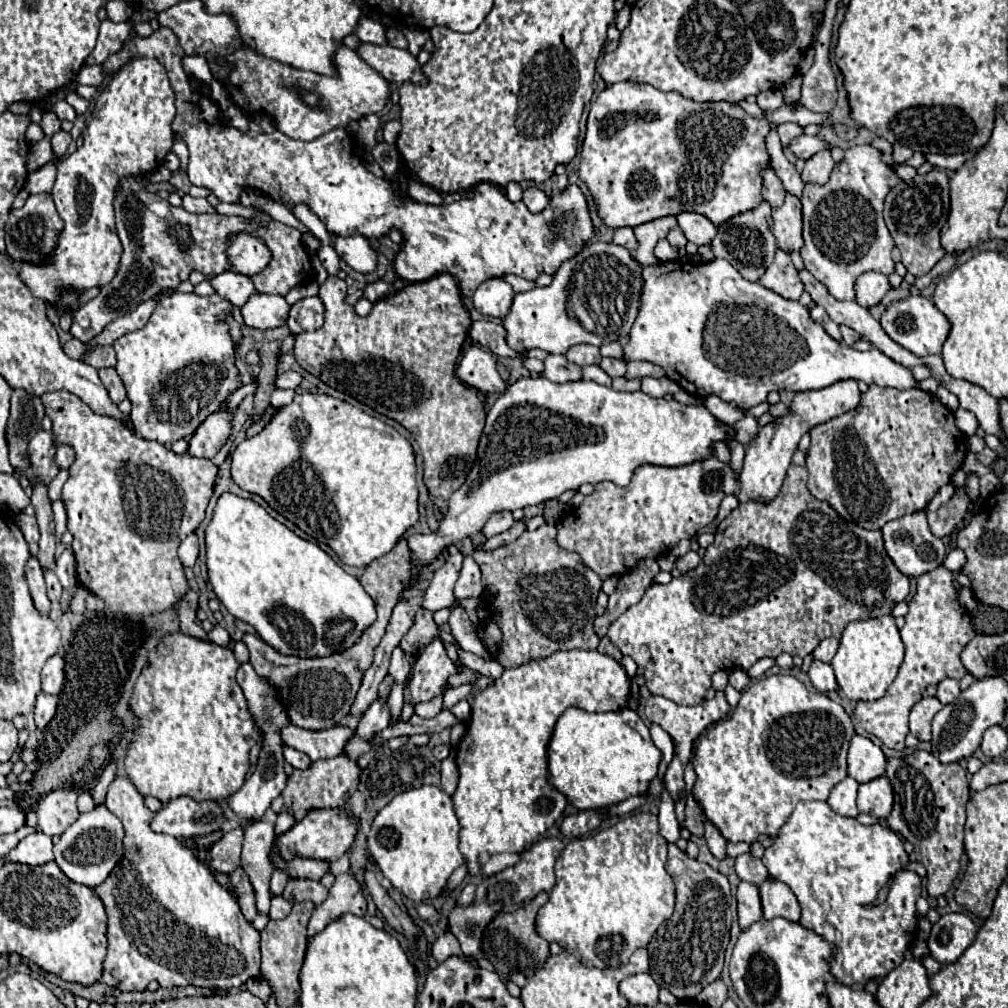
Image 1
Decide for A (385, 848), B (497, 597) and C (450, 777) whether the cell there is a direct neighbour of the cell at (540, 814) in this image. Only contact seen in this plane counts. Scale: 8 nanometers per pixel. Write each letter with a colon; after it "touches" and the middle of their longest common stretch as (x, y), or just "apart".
A: touches (459, 829)
B: touches (550, 655)
C: touches (458, 776)

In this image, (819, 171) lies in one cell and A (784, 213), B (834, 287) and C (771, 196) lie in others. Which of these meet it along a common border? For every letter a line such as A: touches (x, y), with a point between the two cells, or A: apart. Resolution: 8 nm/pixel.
A: apart
B: touches (827, 180)
C: apart

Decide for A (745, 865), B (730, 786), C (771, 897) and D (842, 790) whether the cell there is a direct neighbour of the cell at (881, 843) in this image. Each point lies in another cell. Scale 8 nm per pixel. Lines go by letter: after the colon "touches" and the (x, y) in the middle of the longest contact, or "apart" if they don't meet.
A: touches (765, 867)
B: touches (795, 808)
C: touches (792, 892)
D: touches (839, 813)

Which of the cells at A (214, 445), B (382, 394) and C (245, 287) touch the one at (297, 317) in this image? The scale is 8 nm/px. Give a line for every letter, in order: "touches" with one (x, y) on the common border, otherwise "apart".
A: apart
B: touches (323, 318)
C: apart

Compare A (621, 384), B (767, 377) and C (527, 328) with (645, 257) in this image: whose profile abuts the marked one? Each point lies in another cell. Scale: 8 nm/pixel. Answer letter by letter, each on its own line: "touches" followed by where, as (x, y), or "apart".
A: apart
B: touches (649, 264)
C: touches (636, 259)

